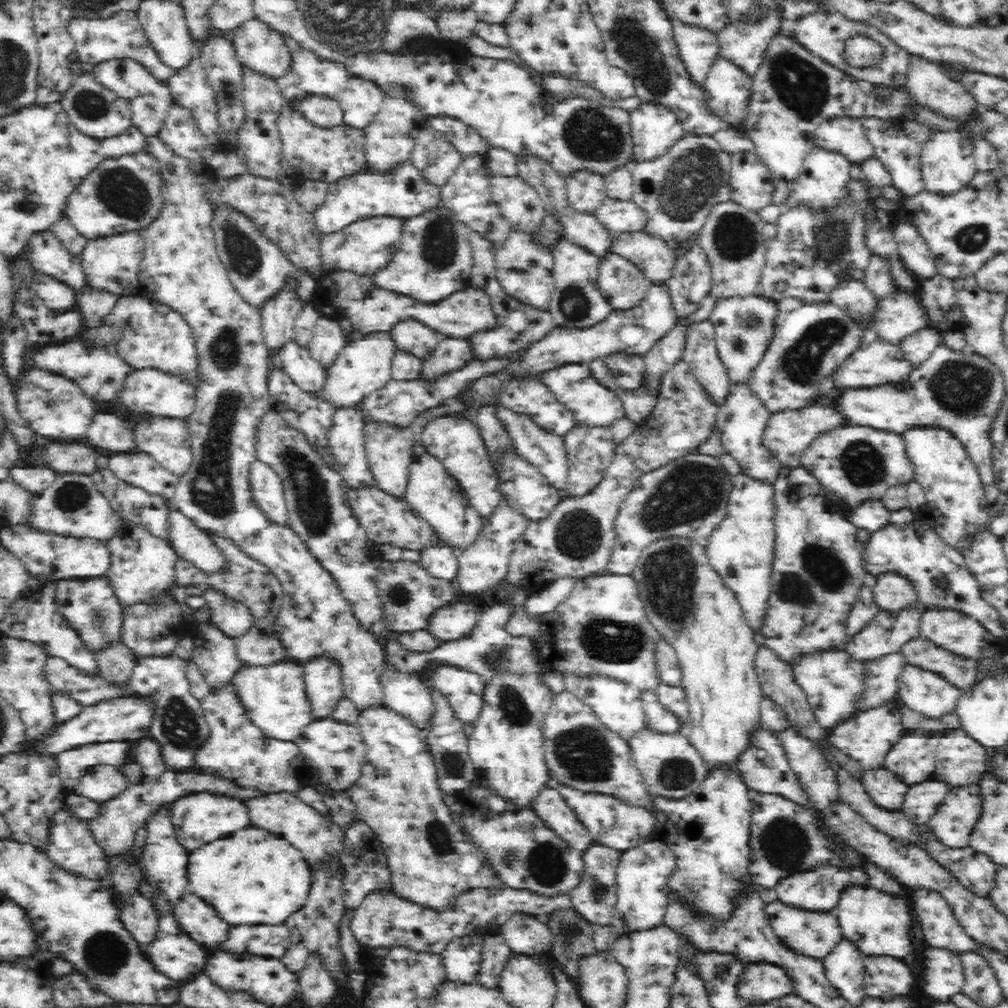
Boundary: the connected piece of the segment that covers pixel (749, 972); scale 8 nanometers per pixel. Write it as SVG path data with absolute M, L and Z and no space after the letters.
M766 961L747 963L738 984L739 994L748 1004L783 998L794 993L795 987L783 966Z

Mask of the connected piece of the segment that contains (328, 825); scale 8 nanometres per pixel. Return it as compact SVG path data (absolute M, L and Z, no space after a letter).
M280 792L266 794L262 798L254 798L246 802L250 820L258 828L266 828L280 838L286 838L294 844L300 852L304 852L304 860L314 870L327 870L329 876L335 880L343 880L343 855L346 853L344 846L344 829L334 821L329 813L322 813L316 807L308 805L293 793Z

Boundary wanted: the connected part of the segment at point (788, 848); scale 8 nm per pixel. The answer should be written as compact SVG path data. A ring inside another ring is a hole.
M750 790L752 816L750 827L750 880L759 888L774 888L776 883L792 871L813 869L816 865L834 865L839 850L817 828L810 809L780 794L762 794Z

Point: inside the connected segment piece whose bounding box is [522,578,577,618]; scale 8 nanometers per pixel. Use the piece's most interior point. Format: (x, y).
(546, 600)

